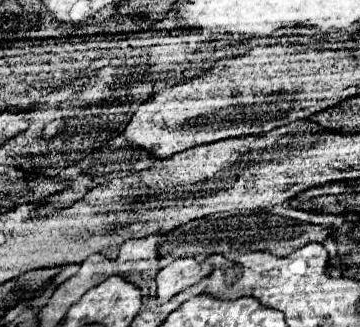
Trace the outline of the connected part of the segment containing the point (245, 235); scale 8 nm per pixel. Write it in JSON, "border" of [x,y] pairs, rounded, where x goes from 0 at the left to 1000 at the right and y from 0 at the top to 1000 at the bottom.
{"border":[[[656,639],[622,645],[600,657],[578,657],[567,670],[539,670],[506,694],[494,694],[472,737],[444,755],[444,786],[578,786],[589,774],[633,780],[633,774],[678,774],[678,768],[744,768],[767,786],[789,786],[856,737],[900,737],[917,719],[917,700],[889,688],[839,682],[806,664],[778,664],[761,651],[700,645],[700,639]]]}

